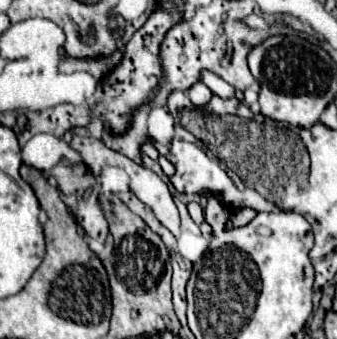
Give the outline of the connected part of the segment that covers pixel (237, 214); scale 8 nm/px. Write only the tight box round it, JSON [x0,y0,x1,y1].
[230,208,257,227]

